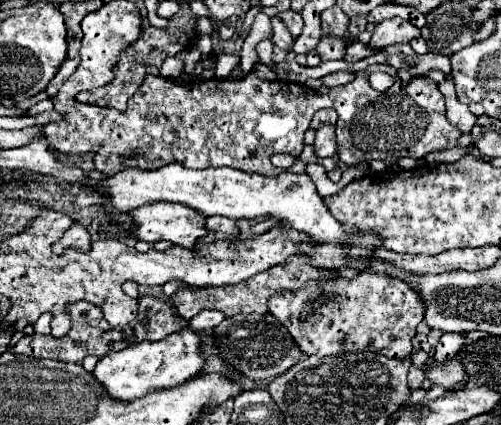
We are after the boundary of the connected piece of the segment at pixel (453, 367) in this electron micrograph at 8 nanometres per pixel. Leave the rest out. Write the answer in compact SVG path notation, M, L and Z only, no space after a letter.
M457 356L453 360L449 360L447 364L443 364L443 366L439 366L435 360L429 360L427 366L429 366L429 370L425 372L425 376L433 384L439 384L439 386L443 386L447 390L463 388L463 386L459 386L459 382L465 382L467 380L465 368L463 368L463 364L459 364L459 358Z

